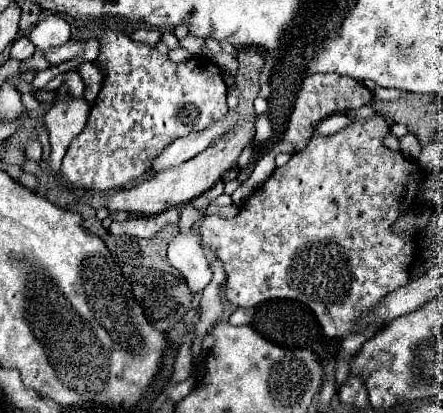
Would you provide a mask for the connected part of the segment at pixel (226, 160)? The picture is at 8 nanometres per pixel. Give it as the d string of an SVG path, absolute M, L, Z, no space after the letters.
M240 117L240 121L226 133L226 137L222 137L220 141L216 141L214 145L210 145L208 149L204 149L202 153L198 153L190 161L186 161L174 169L154 173L144 183L132 187L132 189L122 189L122 191L114 193L108 199L106 207L110 211L126 211L126 213L134 213L134 215L156 215L156 213L162 213L170 207L178 207L178 205L188 203L190 199L212 189L228 169L236 167L236 159L240 157L242 149L252 141L254 129L256 127L254 127L252 119Z

